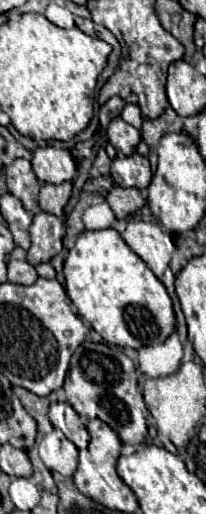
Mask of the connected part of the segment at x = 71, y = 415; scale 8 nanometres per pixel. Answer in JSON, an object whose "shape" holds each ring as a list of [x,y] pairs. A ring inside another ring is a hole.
{"shape":[[[66,403],[66,437],[76,443],[78,449],[84,449],[88,445],[88,431],[80,415]]]}

